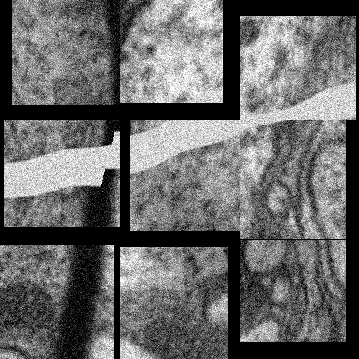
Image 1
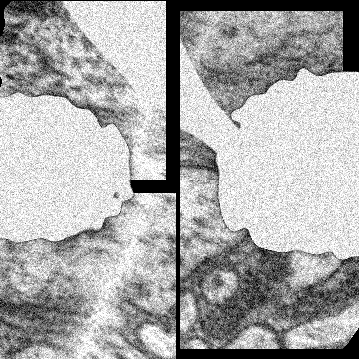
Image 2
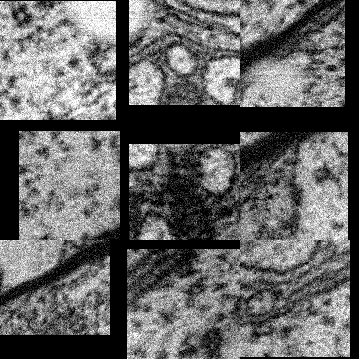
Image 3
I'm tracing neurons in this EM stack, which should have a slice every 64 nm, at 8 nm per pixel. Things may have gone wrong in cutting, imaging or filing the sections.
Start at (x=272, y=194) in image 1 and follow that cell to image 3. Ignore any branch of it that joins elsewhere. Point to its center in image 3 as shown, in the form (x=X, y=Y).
(x=262, y=303)

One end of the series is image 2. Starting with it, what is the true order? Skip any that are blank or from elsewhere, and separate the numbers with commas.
2, 3, 1

